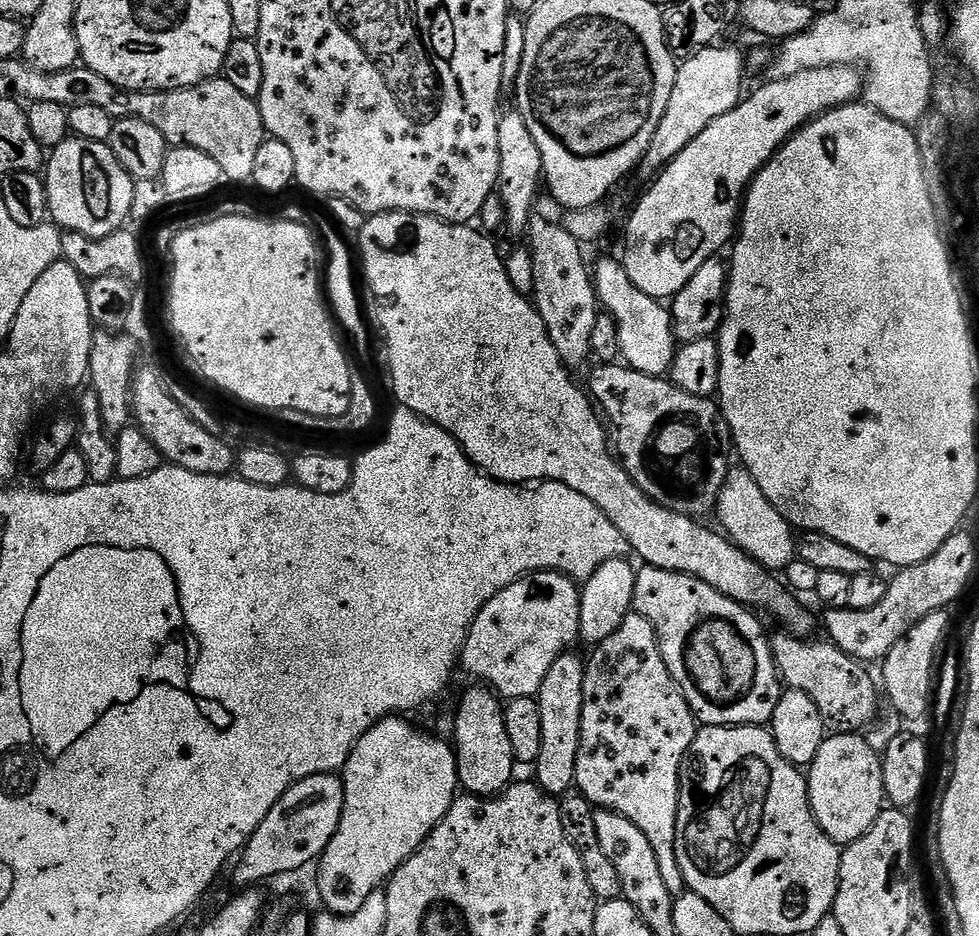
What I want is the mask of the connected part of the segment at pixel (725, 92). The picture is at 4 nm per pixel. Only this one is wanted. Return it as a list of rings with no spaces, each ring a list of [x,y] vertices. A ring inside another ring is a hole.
[[[720,47],[703,48],[677,67],[674,90],[670,94],[670,102],[666,102],[666,114],[662,114],[662,122],[658,130],[654,130],[654,138],[642,161],[642,168],[652,172],[651,174],[659,173],[674,158],[678,158],[678,154],[682,154],[682,150],[686,150],[686,146],[690,146],[690,142],[694,142],[694,138],[698,138],[698,134],[702,134],[702,130],[706,130],[706,126],[714,122],[714,118],[722,118],[722,114],[734,110],[740,103],[742,99],[740,91],[744,88],[744,76],[746,77],[745,53],[743,51],[740,53],[736,48]]]

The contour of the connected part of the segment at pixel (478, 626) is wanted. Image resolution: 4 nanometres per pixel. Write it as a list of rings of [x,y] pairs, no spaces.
[[[534,572],[524,576],[520,580],[515,580],[510,586],[506,586],[506,590],[502,590],[498,594],[494,594],[494,598],[490,598],[490,602],[486,602],[482,606],[482,610],[474,618],[474,622],[468,631],[468,637],[464,643],[464,648],[460,651],[459,667],[464,668],[464,672],[468,676],[473,676],[473,681],[479,682],[481,685],[487,686],[496,693],[497,696],[505,701],[513,700],[514,698],[536,698],[539,697],[542,690],[542,682],[546,682],[546,674],[550,674],[550,666],[554,666],[554,662],[560,656],[565,655],[569,651],[568,648],[572,643],[577,642],[580,636],[580,597],[581,589],[578,587],[577,581],[572,577],[564,575],[563,572]]]

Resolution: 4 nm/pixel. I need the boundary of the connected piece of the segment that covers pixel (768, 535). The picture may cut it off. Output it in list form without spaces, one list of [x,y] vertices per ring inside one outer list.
[[[732,466],[728,469],[728,477],[716,499],[715,519],[720,519],[719,527],[723,535],[737,544],[747,556],[767,568],[773,574],[780,574],[788,567],[788,563],[797,559],[796,537],[788,519],[771,504],[762,494],[758,482],[743,466]]]

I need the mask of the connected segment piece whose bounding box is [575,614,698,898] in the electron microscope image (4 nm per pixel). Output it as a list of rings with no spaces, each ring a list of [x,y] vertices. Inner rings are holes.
[[[629,614],[620,626],[608,638],[599,644],[595,645],[591,649],[592,657],[587,657],[586,667],[584,669],[584,689],[582,690],[582,730],[580,731],[580,745],[578,746],[578,762],[576,763],[576,783],[575,787],[583,794],[586,799],[592,803],[597,809],[606,812],[617,812],[622,814],[622,818],[630,818],[630,822],[634,822],[634,826],[638,826],[638,830],[642,830],[642,834],[646,834],[646,839],[650,841],[650,846],[654,846],[654,854],[658,857],[658,870],[662,870],[662,878],[666,881],[666,890],[670,890],[670,894],[675,898],[685,891],[686,885],[682,878],[682,870],[678,866],[678,858],[676,857],[676,823],[678,822],[678,798],[680,797],[680,766],[684,763],[684,755],[690,750],[690,746],[694,742],[696,733],[698,731],[698,721],[695,716],[692,715],[690,706],[686,702],[686,698],[682,694],[682,690],[674,682],[674,678],[670,674],[670,670],[666,666],[666,662],[662,658],[660,653],[660,643],[656,637],[656,631],[650,621],[644,616],[637,616],[635,614]]]

